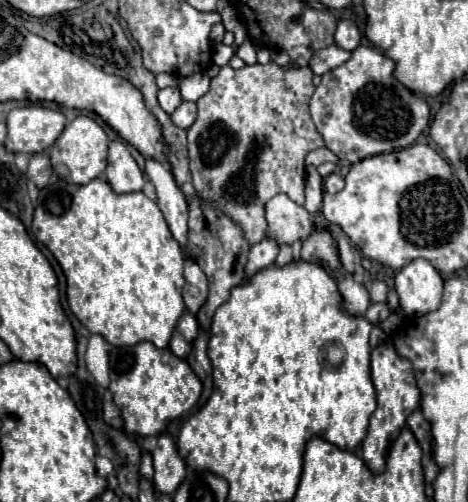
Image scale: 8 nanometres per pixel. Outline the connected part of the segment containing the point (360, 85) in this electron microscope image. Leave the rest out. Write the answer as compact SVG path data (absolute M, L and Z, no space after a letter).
M358 46L346 64L322 76L310 102L310 114L326 148L342 162L354 164L382 152L402 150L414 144L428 126L430 110L426 100L406 90L392 72L394 62L380 50Z

